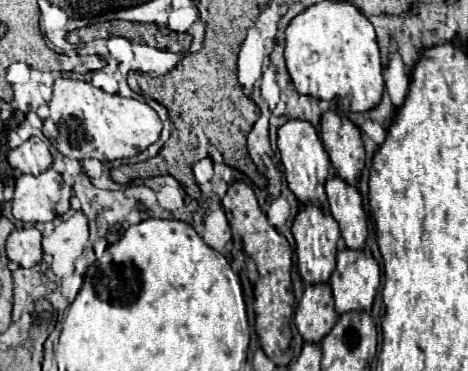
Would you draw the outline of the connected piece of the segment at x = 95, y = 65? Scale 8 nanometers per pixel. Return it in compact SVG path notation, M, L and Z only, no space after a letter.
M83 55L82 58L83 63L83 74L88 73L90 71L95 71L106 66L106 61L97 55Z

